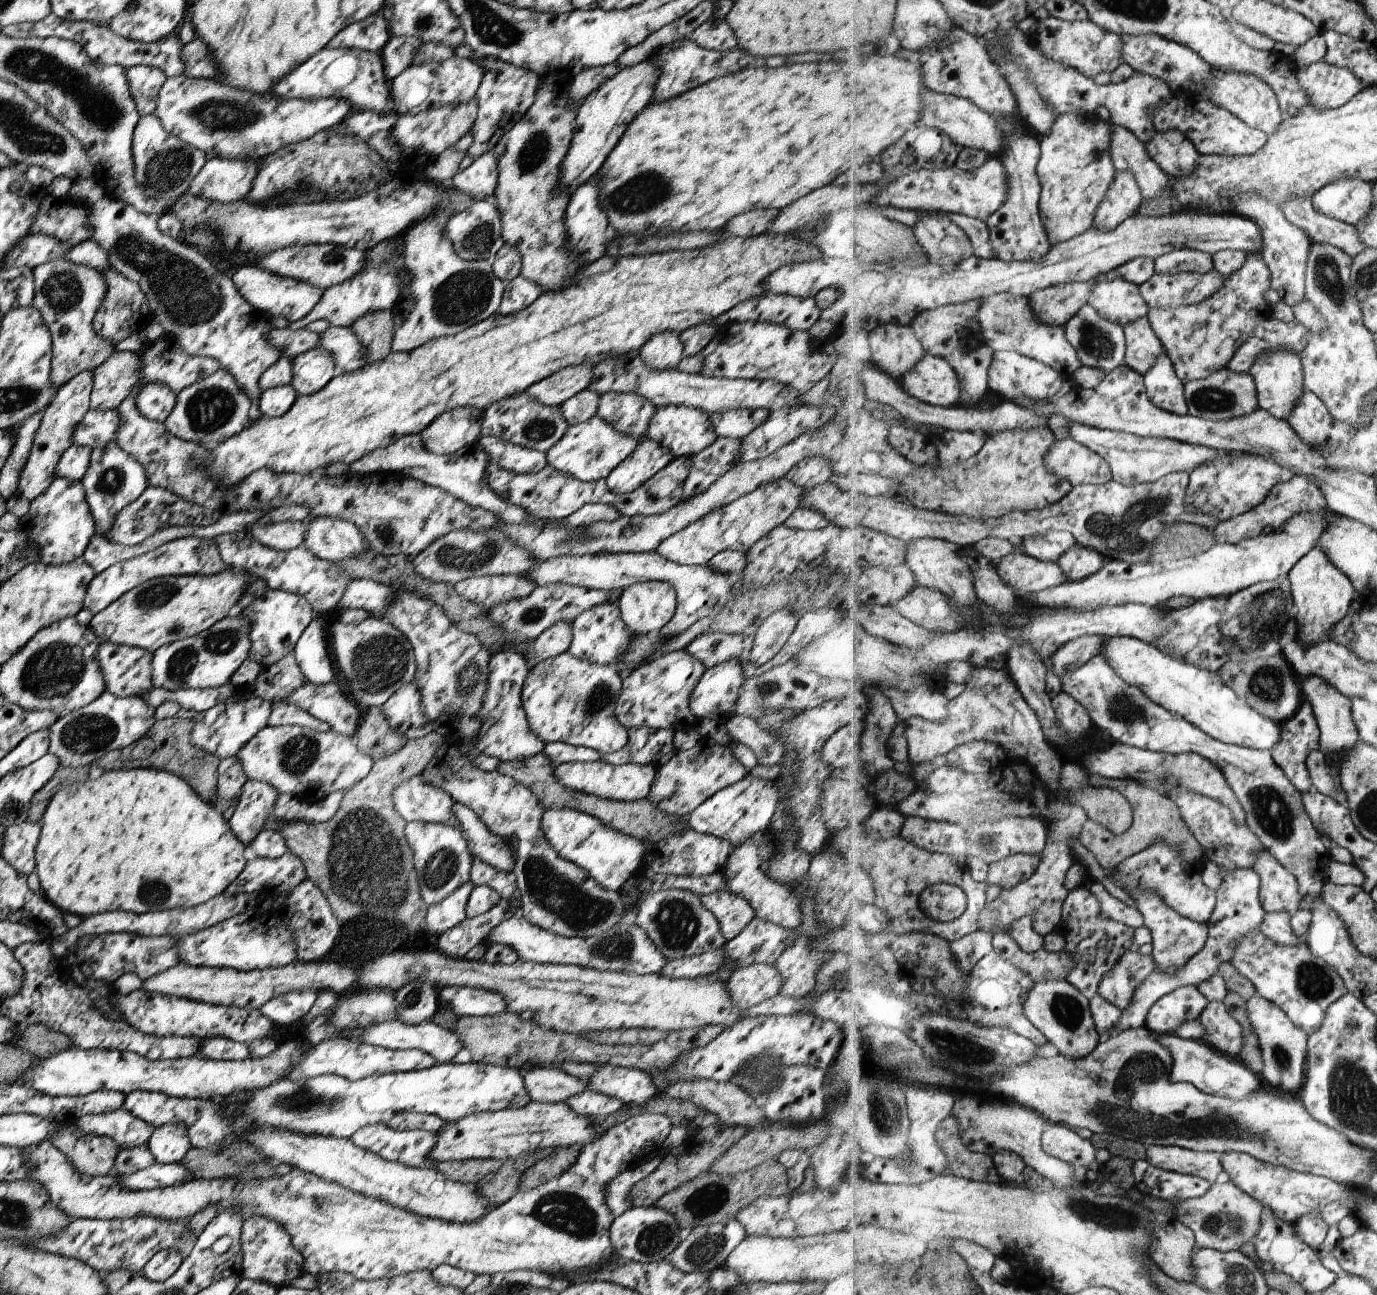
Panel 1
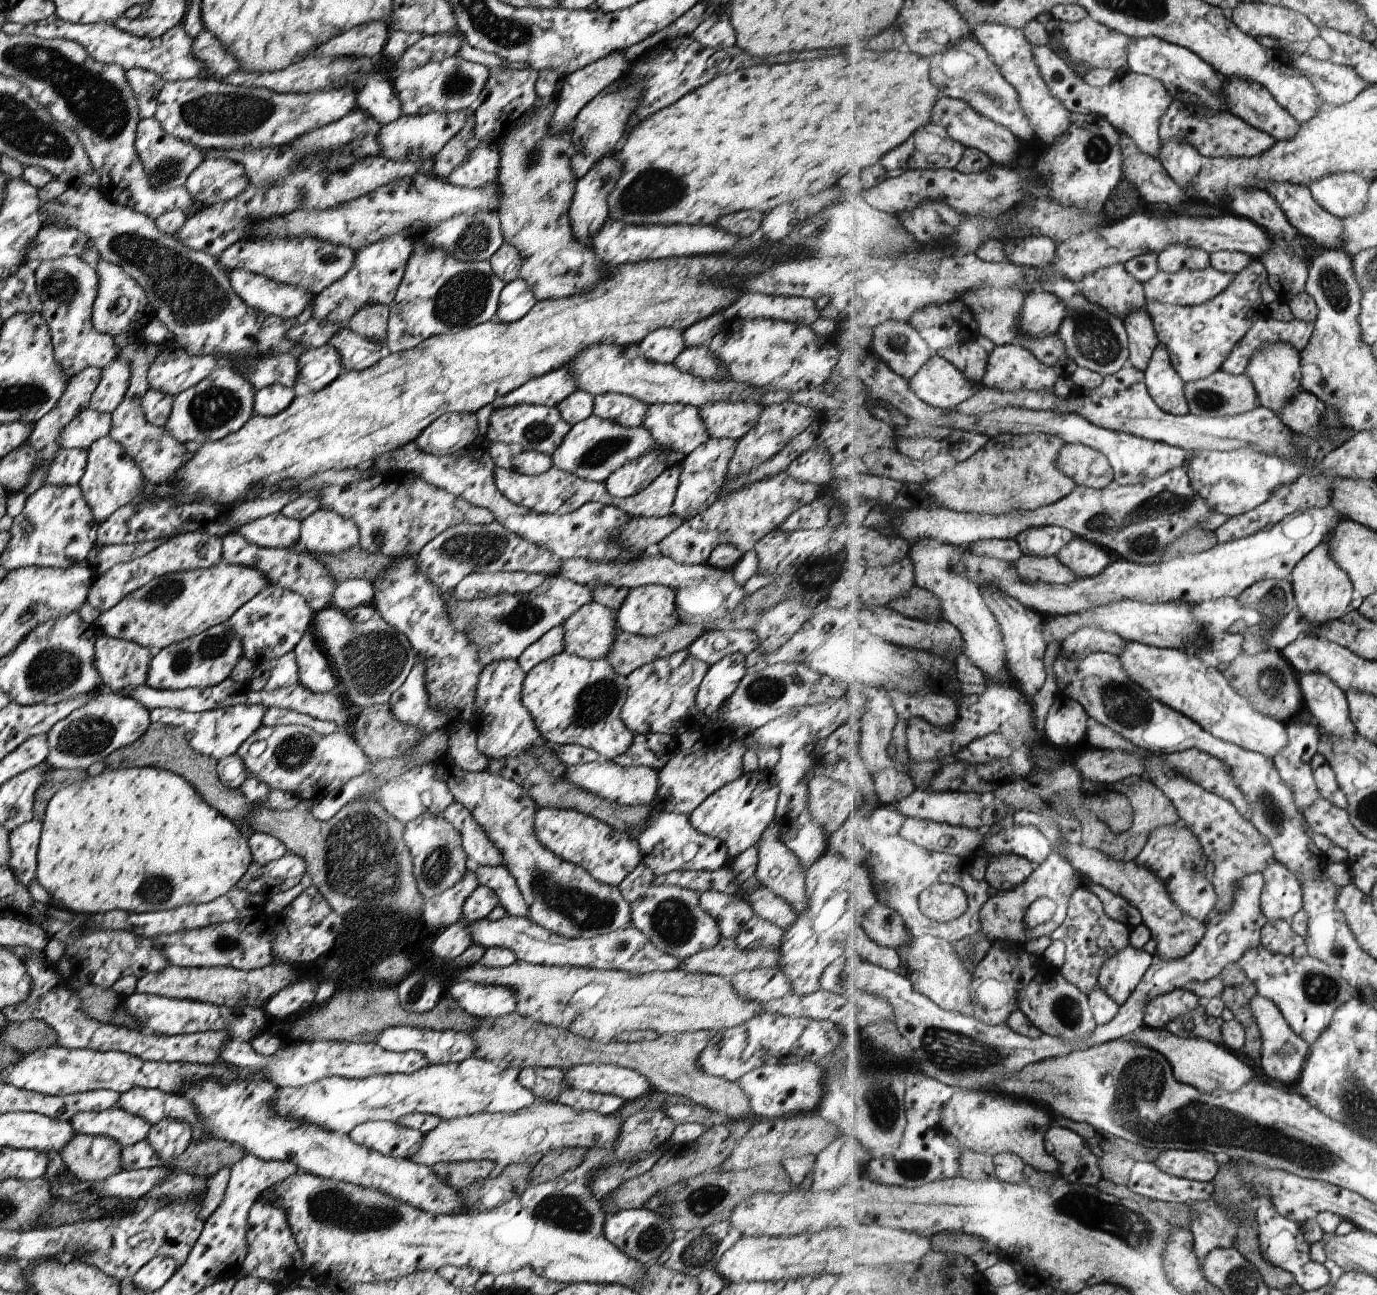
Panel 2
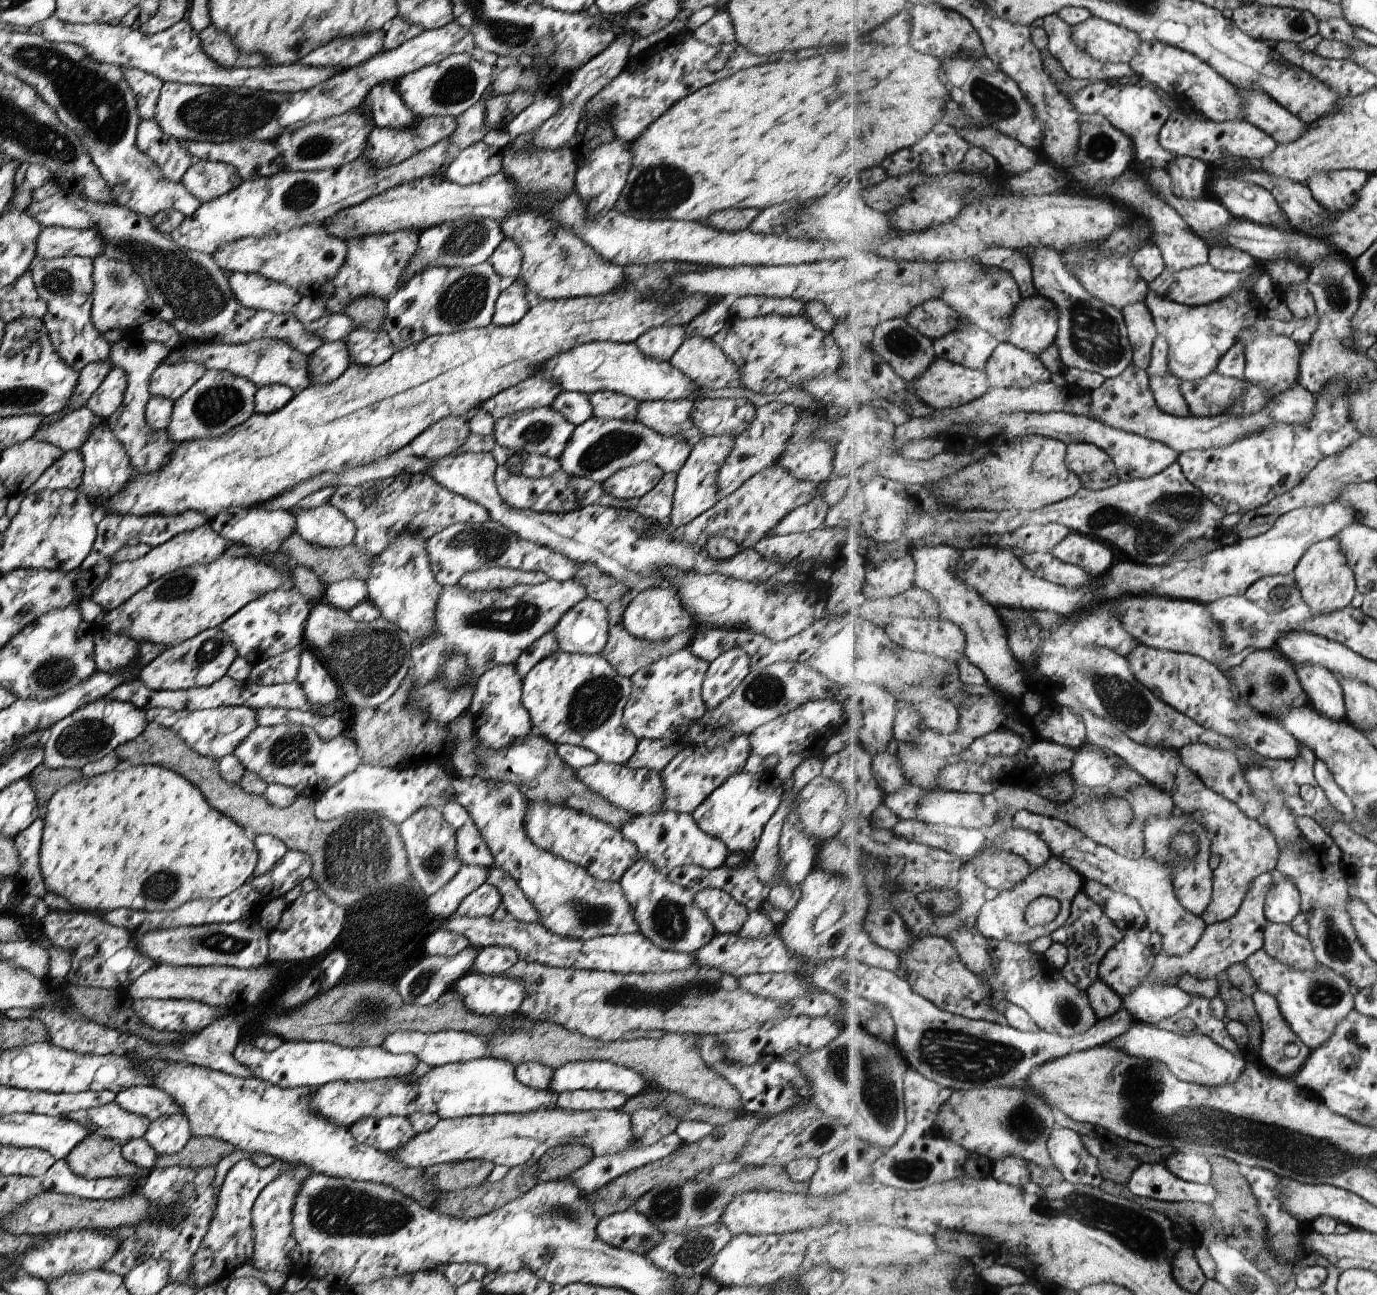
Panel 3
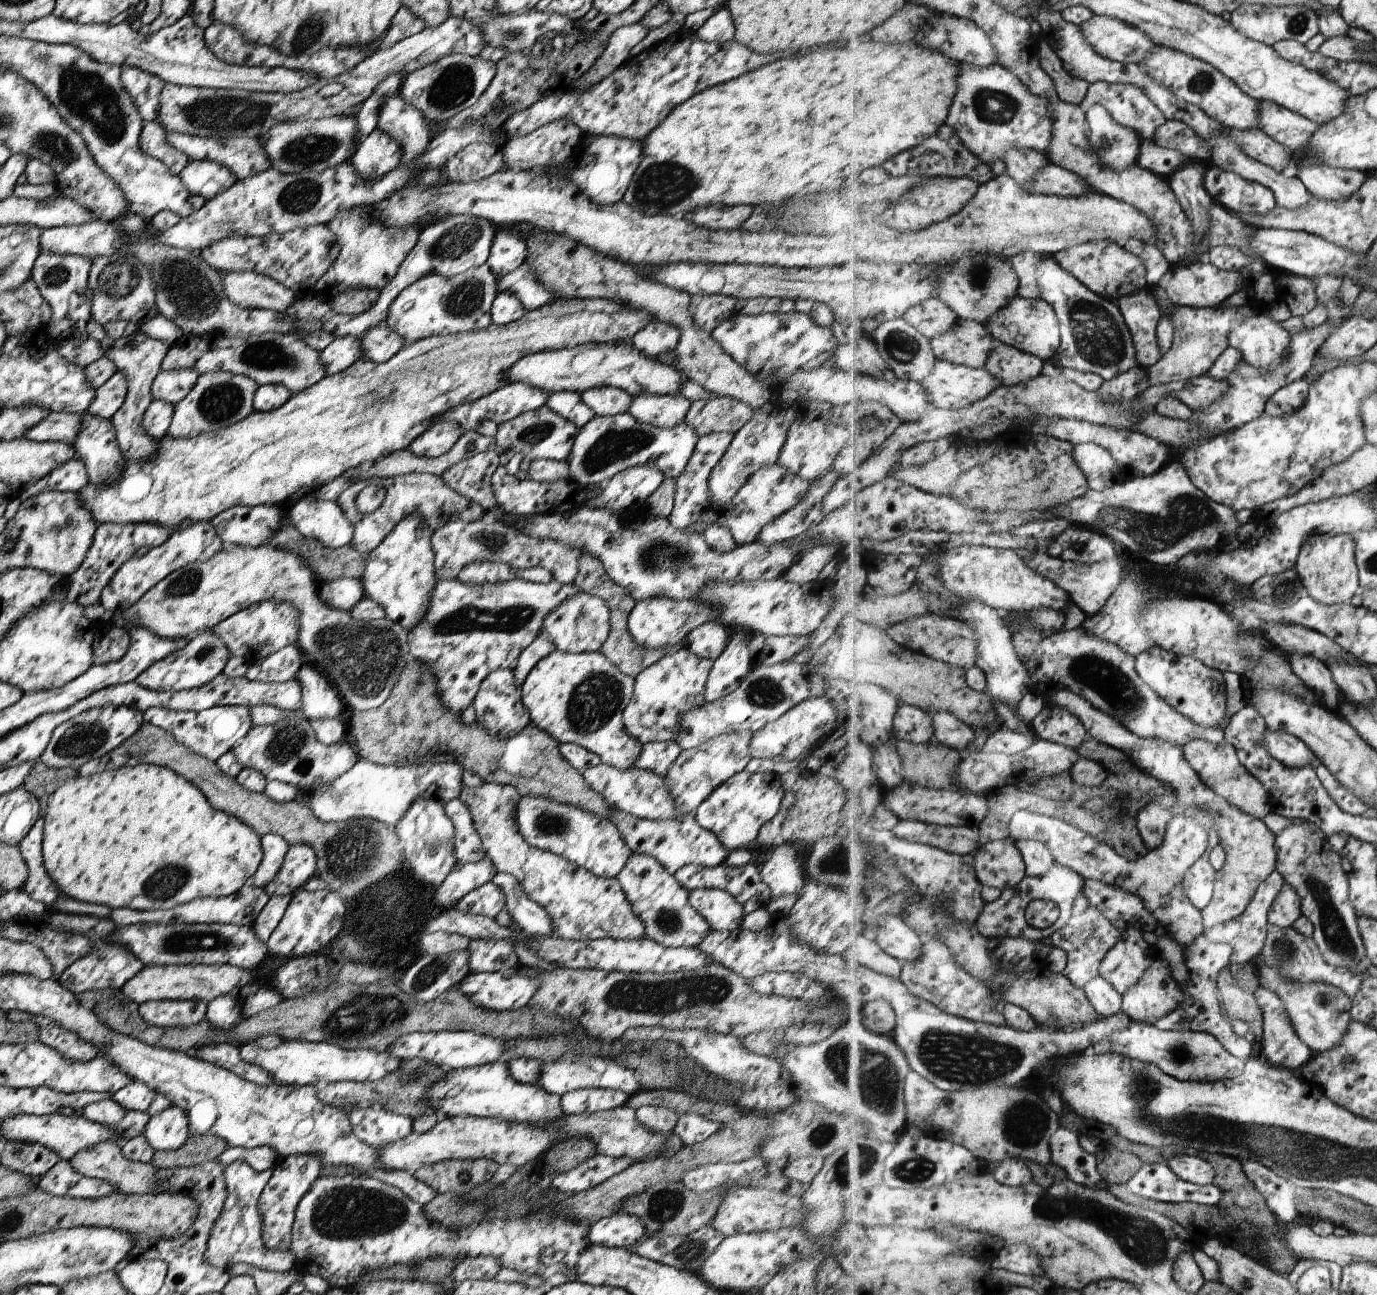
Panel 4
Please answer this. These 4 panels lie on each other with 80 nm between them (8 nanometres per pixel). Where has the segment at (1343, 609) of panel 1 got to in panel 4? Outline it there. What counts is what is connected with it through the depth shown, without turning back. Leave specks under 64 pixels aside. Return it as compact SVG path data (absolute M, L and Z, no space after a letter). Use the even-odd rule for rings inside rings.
M1349 534L1336 537L1313 535L1312 539L1304 544L1296 564L1305 594L1317 602L1331 606L1349 603L1353 596L1361 592L1360 570L1356 561L1355 547L1356 542Z

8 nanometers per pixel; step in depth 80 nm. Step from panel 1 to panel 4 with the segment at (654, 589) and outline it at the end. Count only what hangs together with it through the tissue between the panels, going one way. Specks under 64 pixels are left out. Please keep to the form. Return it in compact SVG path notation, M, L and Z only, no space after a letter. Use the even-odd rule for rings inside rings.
M652 596L643 600L634 601L629 611L626 627L631 638L642 647L657 648L674 645L683 639L696 626L704 622L713 622L718 617L719 609L701 604L699 600L677 599L666 596Z

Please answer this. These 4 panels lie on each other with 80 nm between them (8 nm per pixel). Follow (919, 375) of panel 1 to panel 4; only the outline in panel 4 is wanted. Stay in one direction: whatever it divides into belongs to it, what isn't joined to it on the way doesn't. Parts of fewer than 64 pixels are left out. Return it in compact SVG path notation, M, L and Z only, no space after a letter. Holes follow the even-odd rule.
M940 359L936 362L933 372L920 383L928 394L928 399L936 408L944 408L945 410L959 410L959 408L971 406L971 404L987 398L1001 385L999 380L986 367L976 369L975 367L968 367L967 365L960 365Z

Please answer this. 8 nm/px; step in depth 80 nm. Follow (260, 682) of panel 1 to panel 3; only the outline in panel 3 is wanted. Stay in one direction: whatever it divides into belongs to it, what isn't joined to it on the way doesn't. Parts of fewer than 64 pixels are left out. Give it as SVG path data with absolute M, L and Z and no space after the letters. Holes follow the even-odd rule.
M295 645L277 656L256 662L251 666L246 681L263 686L295 681L300 651L300 645Z

